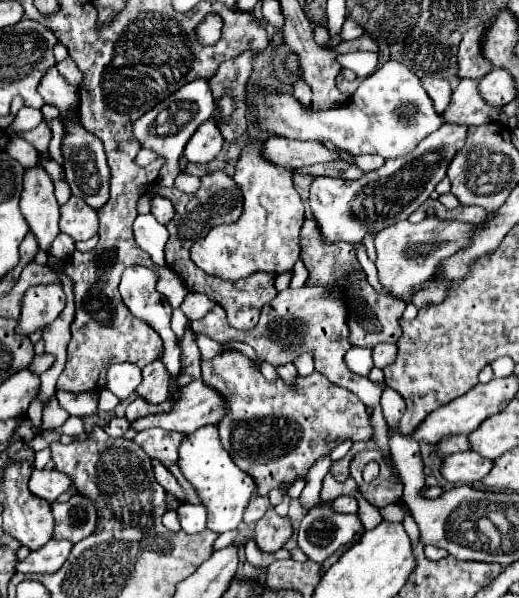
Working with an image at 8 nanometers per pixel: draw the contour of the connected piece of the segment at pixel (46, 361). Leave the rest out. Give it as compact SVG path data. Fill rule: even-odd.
M44 353L44 355L36 355L28 367L32 369L32 373L36 373L36 375L42 375L42 373L44 373L44 371L46 371L46 369L52 365L52 361L54 361L54 357Z

